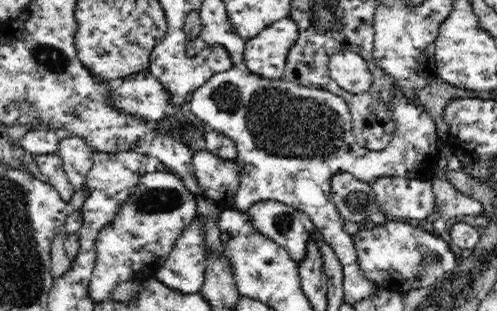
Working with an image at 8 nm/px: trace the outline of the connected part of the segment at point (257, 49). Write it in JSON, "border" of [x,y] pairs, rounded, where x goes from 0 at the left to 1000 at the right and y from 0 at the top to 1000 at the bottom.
{"border":[[[571,55],[537,84],[519,116],[493,132],[491,203],[511,241],[559,257],[571,238],[579,167],[600,129],[600,80]]]}

